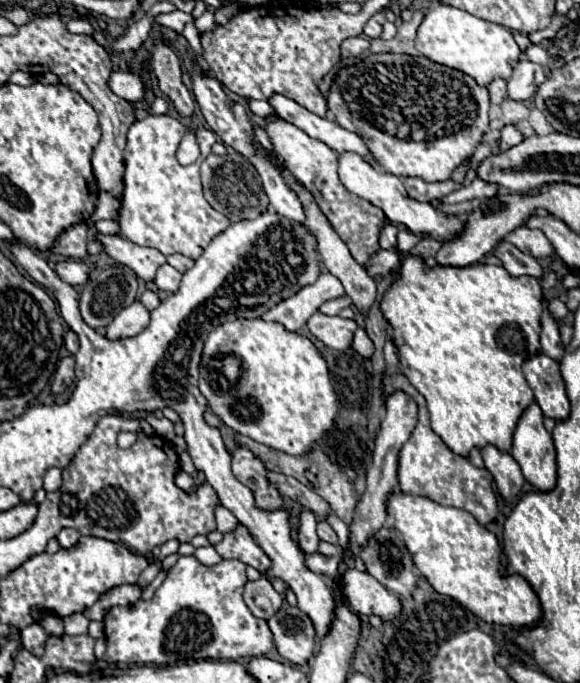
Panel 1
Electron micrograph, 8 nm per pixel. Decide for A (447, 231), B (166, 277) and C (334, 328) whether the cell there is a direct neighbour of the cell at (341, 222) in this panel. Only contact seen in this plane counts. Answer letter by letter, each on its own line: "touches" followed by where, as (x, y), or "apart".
A: touches (355, 193)
B: apart
C: apart

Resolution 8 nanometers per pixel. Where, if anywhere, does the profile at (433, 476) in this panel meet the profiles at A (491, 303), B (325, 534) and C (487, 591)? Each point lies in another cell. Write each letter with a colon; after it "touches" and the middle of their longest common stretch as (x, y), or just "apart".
A: touches (429, 415)
B: apart
C: touches (442, 504)

